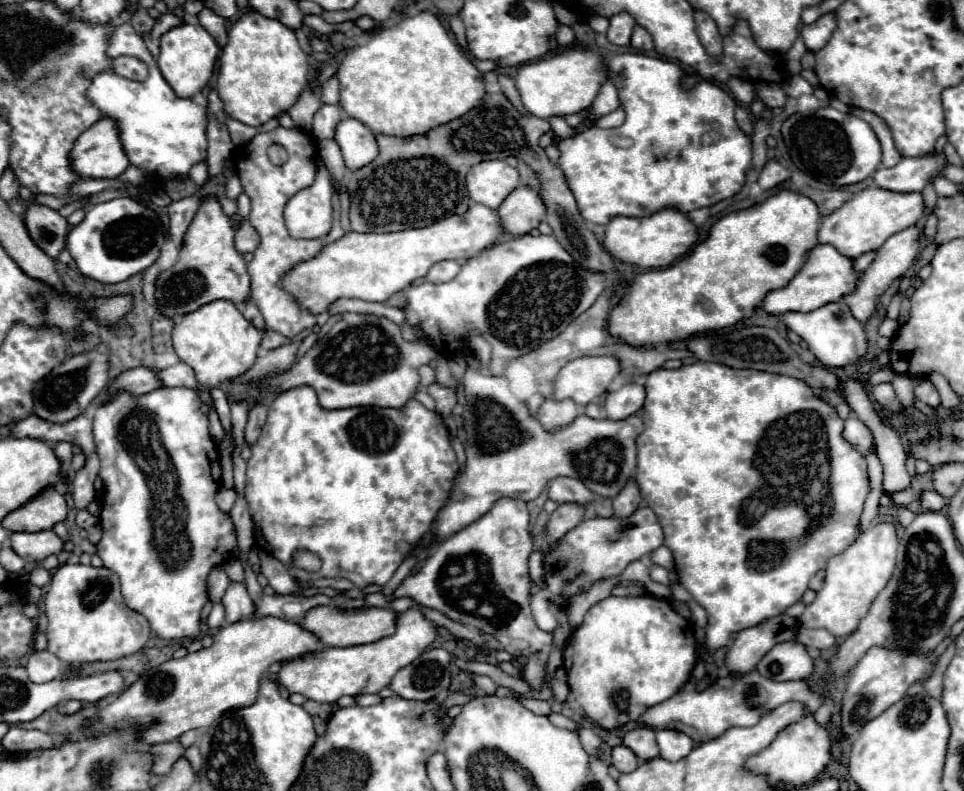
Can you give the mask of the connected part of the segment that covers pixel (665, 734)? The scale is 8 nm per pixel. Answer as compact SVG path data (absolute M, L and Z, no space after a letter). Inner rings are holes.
M660 729L656 731L656 743L660 747L660 757L666 761L680 761L688 751L692 751L694 741L676 729Z

